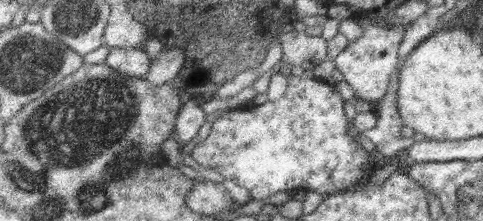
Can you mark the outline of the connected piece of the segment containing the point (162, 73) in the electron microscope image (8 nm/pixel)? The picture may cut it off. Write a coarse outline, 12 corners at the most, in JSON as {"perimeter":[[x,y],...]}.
{"perimeter":[[163,49],[146,78],[162,87],[176,81],[185,51]]}

